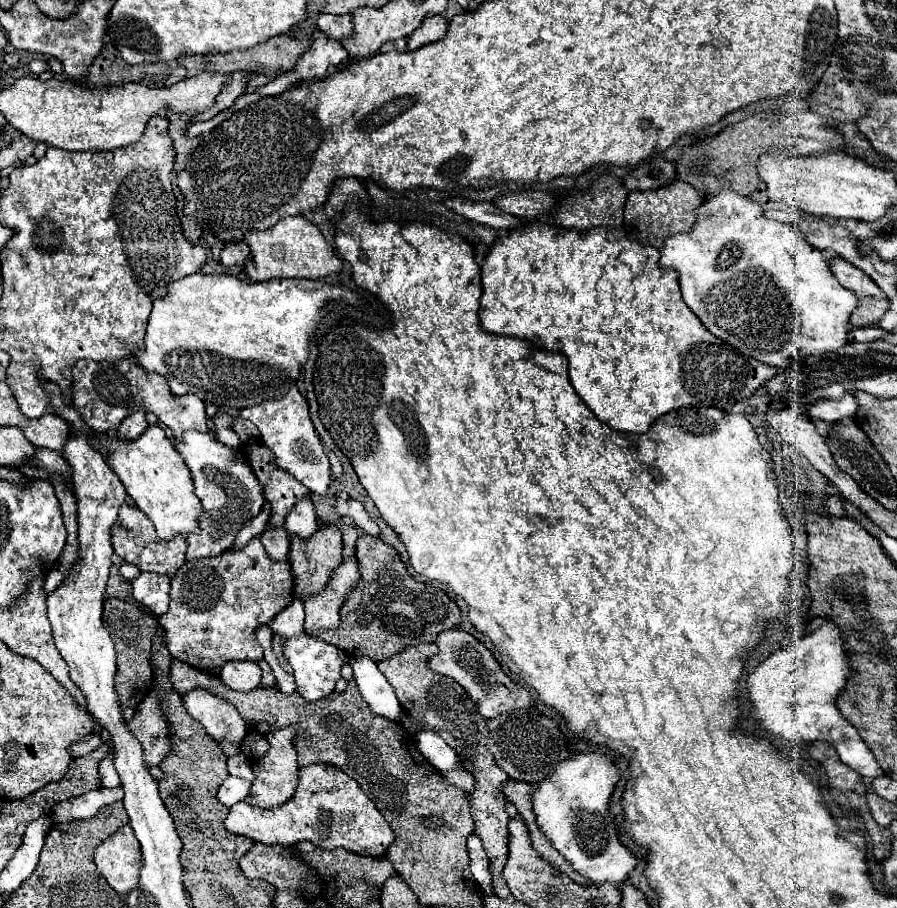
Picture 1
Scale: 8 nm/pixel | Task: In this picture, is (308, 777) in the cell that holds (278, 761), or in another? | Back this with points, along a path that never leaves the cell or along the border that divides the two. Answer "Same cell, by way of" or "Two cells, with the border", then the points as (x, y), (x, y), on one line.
Two cells, with the border (245, 800), (247, 804), (267, 810), (282, 806), (295, 793), (298, 784), (299, 768)

